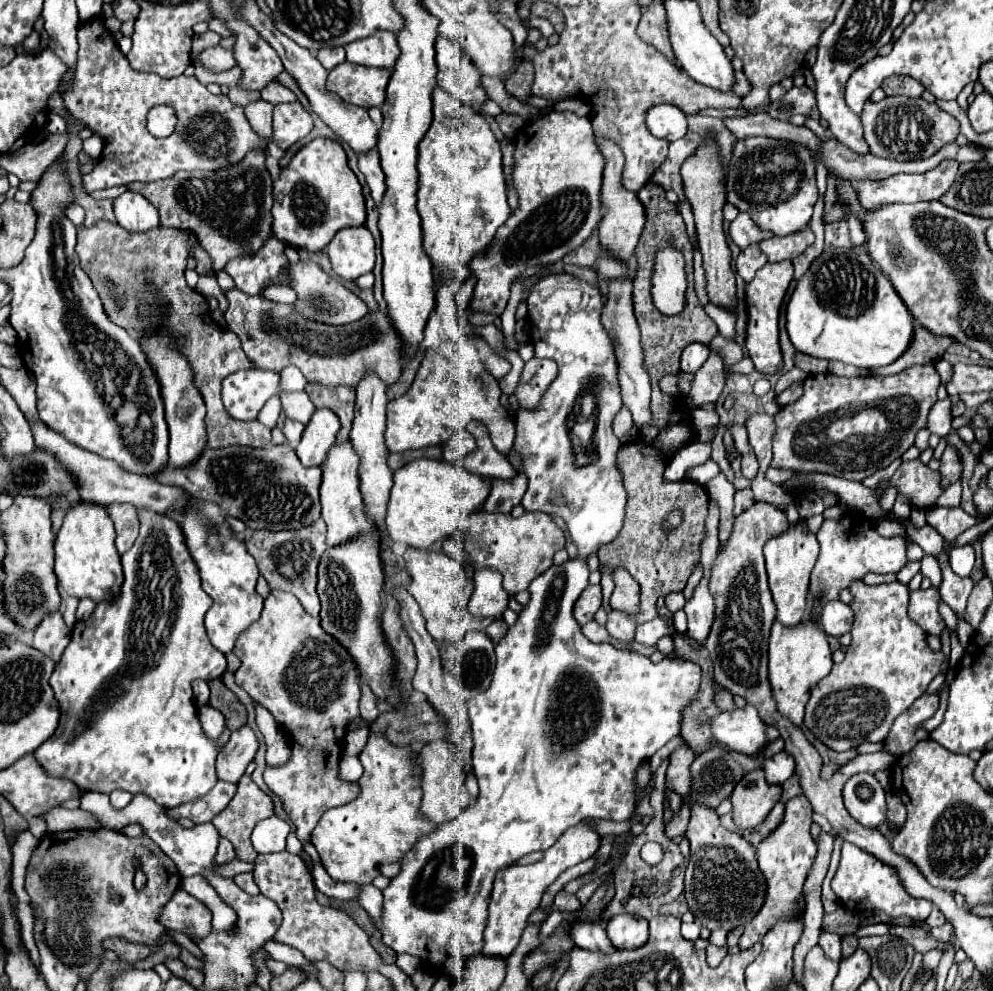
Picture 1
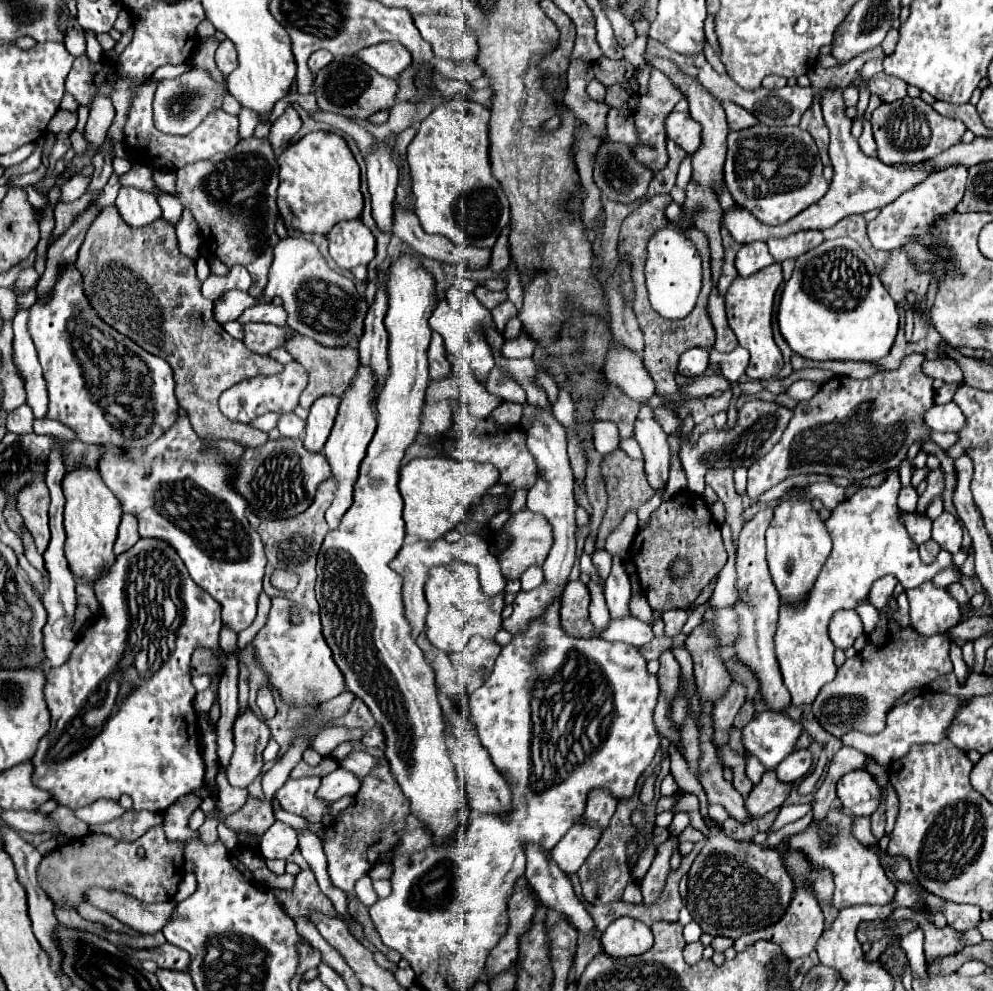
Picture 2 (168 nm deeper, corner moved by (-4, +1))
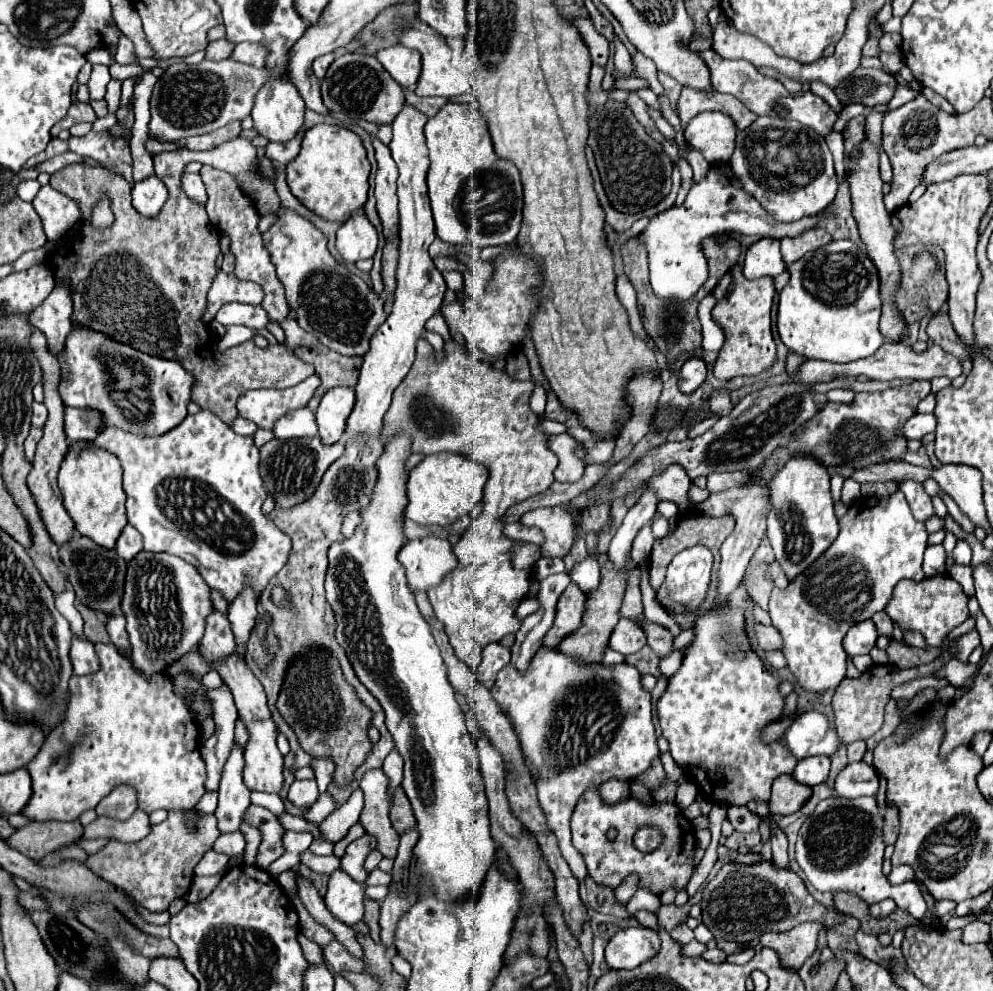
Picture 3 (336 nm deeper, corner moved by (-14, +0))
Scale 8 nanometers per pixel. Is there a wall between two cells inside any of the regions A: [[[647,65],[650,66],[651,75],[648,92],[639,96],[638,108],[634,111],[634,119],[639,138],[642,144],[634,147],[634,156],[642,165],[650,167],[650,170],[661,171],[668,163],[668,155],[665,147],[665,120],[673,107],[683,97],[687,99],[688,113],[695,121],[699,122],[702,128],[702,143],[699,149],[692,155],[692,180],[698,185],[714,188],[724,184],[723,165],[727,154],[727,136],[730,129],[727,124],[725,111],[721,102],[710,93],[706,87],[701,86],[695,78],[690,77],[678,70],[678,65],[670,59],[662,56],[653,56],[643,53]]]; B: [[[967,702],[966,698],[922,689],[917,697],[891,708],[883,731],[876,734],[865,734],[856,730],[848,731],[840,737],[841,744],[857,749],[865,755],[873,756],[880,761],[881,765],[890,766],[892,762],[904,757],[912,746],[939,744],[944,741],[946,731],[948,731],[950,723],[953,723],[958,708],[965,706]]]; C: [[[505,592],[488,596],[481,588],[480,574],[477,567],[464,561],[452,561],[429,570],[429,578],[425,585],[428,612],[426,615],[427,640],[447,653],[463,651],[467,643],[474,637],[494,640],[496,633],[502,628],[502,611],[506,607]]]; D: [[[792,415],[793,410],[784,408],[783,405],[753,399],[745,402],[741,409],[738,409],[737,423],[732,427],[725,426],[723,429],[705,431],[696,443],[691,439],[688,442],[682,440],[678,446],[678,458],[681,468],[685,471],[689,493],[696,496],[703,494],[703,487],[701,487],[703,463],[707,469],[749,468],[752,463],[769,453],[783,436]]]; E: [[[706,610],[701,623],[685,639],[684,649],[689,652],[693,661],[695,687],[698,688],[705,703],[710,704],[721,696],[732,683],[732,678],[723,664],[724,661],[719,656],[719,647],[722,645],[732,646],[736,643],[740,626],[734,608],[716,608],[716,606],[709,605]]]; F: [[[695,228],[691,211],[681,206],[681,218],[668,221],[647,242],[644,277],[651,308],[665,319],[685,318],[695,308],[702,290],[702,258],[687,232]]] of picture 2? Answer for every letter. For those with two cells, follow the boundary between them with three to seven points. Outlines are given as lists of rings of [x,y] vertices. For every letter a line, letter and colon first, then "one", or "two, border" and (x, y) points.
A: two, border (650, 66), (661, 70), (684, 96)
B: one
C: one
D: one
E: two, border (716, 608), (713, 623), (715, 625), (715, 634), (722, 644)
F: one

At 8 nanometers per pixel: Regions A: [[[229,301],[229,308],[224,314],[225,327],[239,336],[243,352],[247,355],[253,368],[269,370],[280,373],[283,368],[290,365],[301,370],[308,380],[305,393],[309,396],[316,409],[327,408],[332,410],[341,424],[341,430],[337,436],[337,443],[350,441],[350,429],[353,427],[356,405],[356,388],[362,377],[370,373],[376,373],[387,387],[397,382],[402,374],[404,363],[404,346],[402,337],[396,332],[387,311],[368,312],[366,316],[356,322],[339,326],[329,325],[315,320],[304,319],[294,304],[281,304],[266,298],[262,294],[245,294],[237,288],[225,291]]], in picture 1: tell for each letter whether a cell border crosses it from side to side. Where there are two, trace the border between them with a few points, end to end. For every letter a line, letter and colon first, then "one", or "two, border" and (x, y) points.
A: two, border (308, 383), (315, 382), (330, 387), (345, 386), (351, 387), (354, 390)

